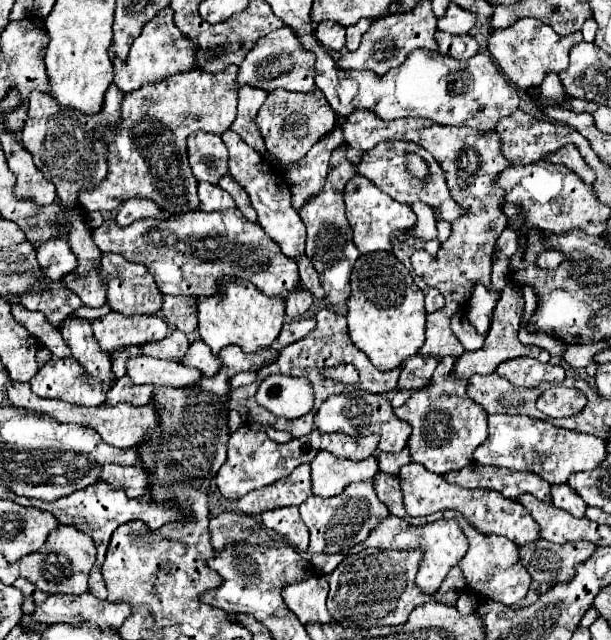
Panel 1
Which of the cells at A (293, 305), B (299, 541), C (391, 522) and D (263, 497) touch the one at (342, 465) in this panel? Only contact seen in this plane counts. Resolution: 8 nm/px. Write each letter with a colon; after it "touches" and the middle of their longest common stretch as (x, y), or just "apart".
A: apart
B: apart
C: apart
D: touches (310, 479)

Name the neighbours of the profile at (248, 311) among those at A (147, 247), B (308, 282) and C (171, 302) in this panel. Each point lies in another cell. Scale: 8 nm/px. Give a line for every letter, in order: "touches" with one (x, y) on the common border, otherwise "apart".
A: touches (254, 285)
B: apart
C: touches (196, 314)

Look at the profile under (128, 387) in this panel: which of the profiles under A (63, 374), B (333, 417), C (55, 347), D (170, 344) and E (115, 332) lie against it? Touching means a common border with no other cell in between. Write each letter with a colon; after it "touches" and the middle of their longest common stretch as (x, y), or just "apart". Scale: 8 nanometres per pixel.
A: touches (106, 394)
B: apart
C: apart
D: apart
E: apart

